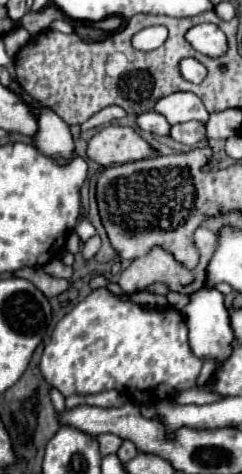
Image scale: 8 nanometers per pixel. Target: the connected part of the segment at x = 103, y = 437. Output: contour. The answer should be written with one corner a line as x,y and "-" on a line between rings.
98,434
96,436
98,440
98,446
100,446
100,454
106,456
106,454
116,454
120,444
122,444
122,438
118,438
116,434

